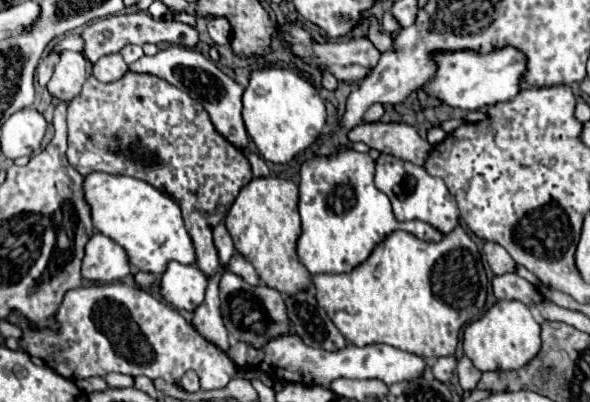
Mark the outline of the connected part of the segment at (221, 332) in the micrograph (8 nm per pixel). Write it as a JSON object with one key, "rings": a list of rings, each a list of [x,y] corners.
{"rings":[[[220,266],[212,278],[210,278],[210,284],[208,284],[208,290],[206,290],[206,298],[202,302],[200,308],[194,310],[194,328],[206,338],[210,340],[212,344],[216,344],[218,348],[222,348],[224,352],[230,350],[230,340],[228,340],[228,332],[224,328],[224,322],[222,322],[222,316],[220,316],[220,298],[218,298],[218,284],[220,284],[220,278],[222,278],[222,272],[224,272],[224,266]]]}

